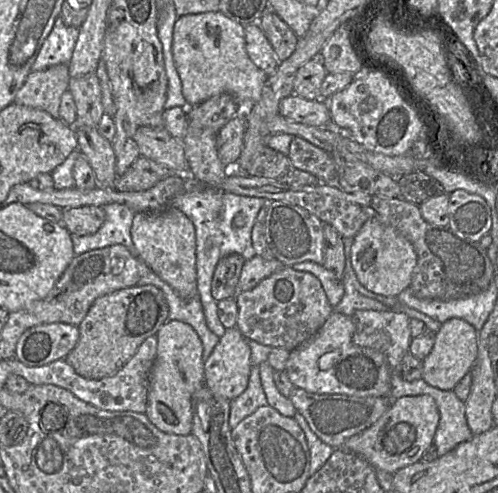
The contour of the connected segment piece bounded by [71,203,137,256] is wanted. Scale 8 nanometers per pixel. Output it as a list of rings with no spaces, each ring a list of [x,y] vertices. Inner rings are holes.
[[[118,203],[104,205],[103,209],[105,221],[96,233],[88,236],[71,235],[76,256],[112,245],[123,245],[137,255],[131,238],[131,227],[136,212]]]

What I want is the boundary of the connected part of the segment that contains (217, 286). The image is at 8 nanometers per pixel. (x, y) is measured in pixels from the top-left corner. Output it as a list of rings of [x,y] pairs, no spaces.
[[[238,254],[227,255],[218,262],[211,286],[211,294],[217,302],[235,298],[238,293],[239,276],[245,262]]]

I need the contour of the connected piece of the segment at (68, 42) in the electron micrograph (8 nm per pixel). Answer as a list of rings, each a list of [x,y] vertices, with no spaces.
[[[59,14],[32,65],[32,71],[45,70],[57,64],[68,65],[78,36],[79,28],[65,25]]]

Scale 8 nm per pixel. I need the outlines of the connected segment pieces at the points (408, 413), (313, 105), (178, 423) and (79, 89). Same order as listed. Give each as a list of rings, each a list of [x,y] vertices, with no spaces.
[[[430,395],[403,396],[393,400],[388,411],[371,427],[348,438],[342,448],[364,457],[376,469],[394,475],[398,470],[422,460],[434,442],[439,420],[438,407]]]
[[[294,93],[280,101],[279,114],[309,126],[329,126],[332,122],[323,99],[308,100]]]
[[[166,321],[156,334],[157,352],[149,376],[145,415],[161,431],[176,435],[192,432],[193,396],[204,385],[203,345],[188,324]]]
[[[95,72],[71,78],[69,91],[76,105],[76,121],[72,126],[75,130],[82,126],[98,128],[104,114],[99,79]]]

